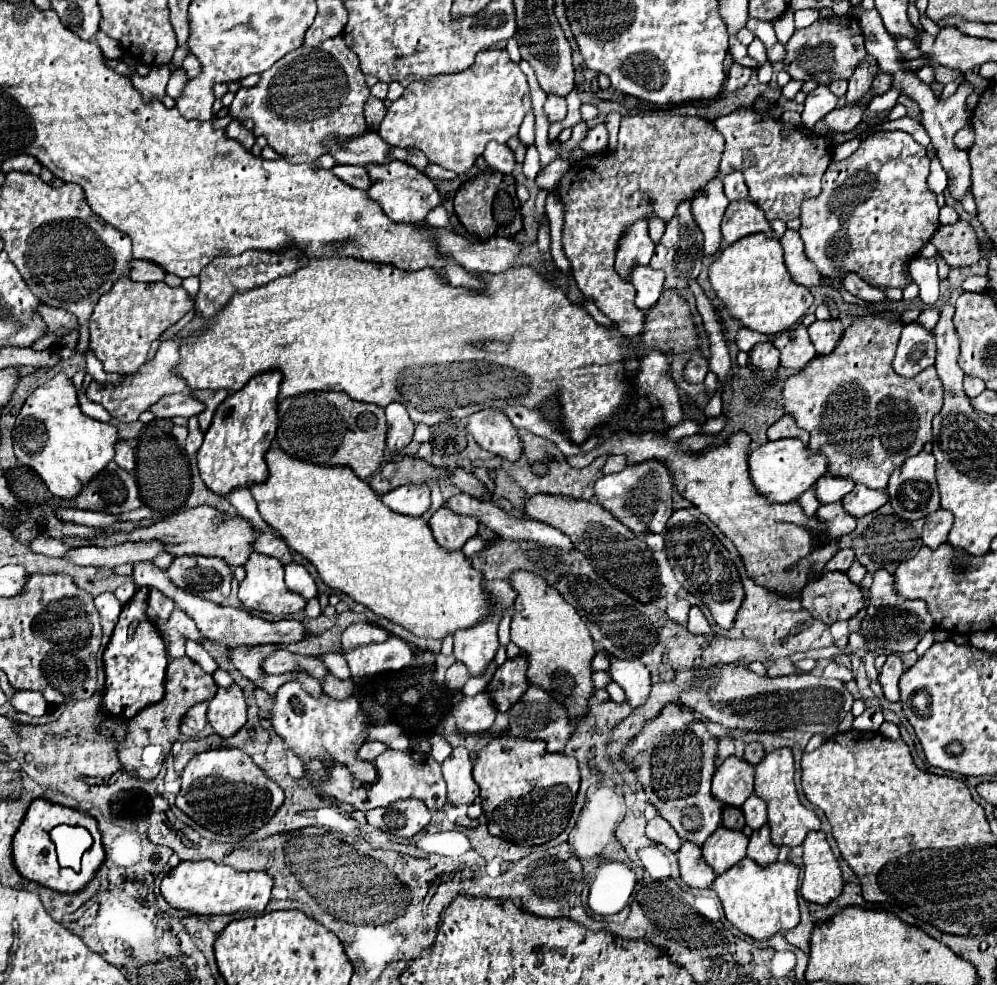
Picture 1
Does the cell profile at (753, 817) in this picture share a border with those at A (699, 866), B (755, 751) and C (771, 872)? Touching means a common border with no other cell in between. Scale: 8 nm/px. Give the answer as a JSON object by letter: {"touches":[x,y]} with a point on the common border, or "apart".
{"A":"apart","B":"apart","C":"apart"}

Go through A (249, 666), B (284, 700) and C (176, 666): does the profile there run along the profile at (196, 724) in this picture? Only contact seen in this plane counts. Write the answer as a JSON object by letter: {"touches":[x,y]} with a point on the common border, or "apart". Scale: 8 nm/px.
{"A":"apart","B":"apart","C":{"touches":[187,713]}}

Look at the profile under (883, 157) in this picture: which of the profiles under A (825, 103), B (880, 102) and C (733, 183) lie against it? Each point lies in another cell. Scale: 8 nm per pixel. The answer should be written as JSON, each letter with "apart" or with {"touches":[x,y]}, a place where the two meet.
{"A":"apart","B":"apart","C":"apart"}

